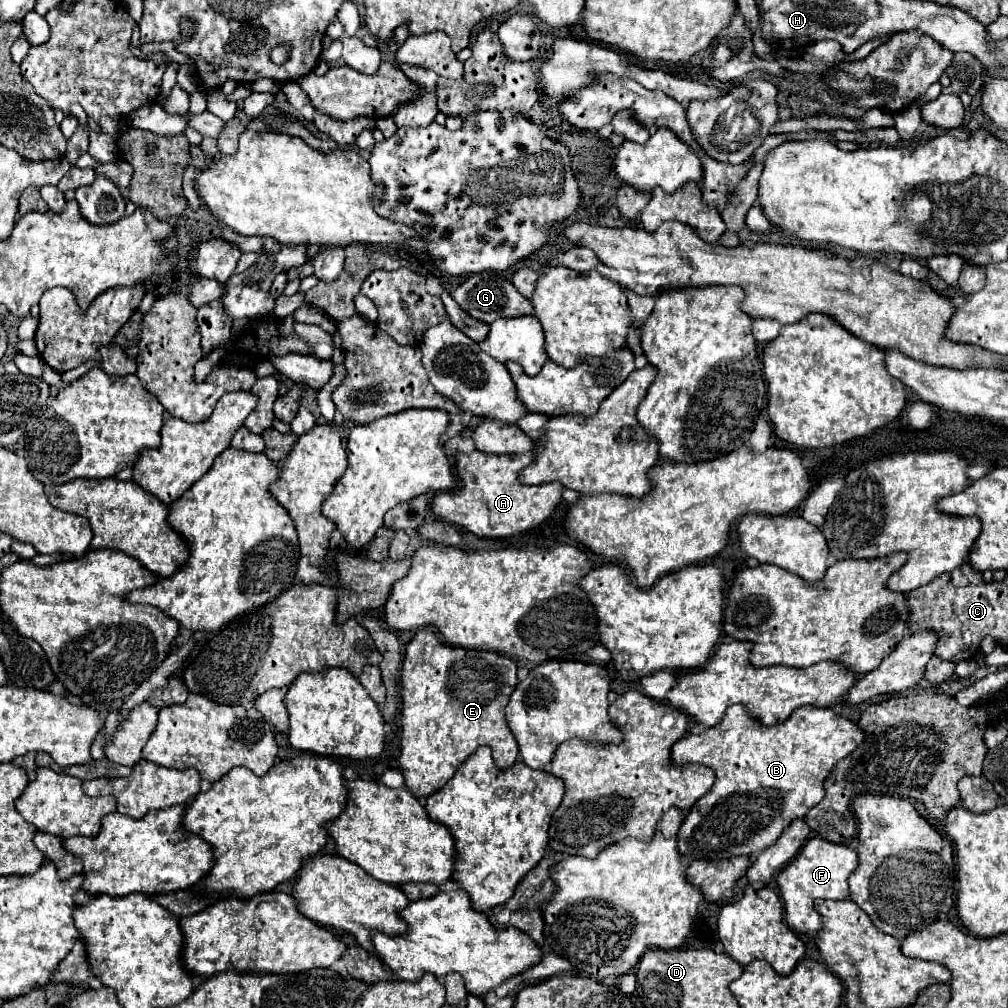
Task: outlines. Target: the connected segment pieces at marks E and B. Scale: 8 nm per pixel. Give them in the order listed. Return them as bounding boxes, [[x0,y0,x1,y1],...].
[[399,627,519,799],[671,705,865,865]]

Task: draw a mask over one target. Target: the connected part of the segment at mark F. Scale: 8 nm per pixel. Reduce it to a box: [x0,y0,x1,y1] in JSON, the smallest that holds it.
[777,837,857,933]

